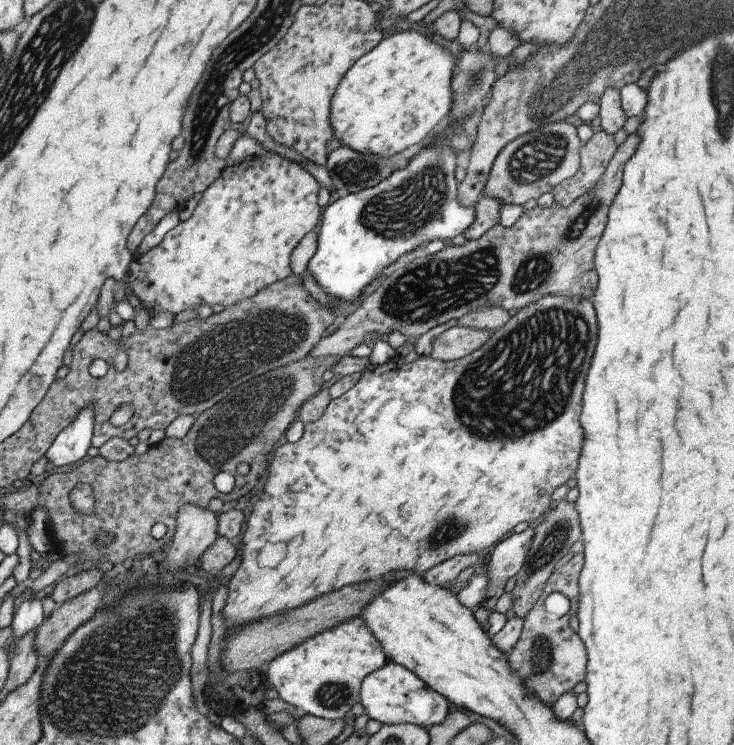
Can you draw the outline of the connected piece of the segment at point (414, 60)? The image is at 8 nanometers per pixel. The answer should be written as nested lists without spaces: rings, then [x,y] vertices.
[[[411,30],[388,35],[345,72],[335,88],[329,111],[333,138],[341,142],[341,147],[347,146],[357,153],[387,158],[418,144],[443,123],[453,102],[451,80],[456,60],[449,50],[430,39],[433,38]]]

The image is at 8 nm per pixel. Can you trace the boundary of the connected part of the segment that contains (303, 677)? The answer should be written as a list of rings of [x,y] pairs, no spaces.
[[[353,618],[349,622],[335,624],[335,628],[325,628],[323,632],[275,656],[273,661],[266,664],[265,680],[268,686],[277,692],[280,700],[301,709],[304,714],[319,719],[338,720],[349,715],[351,707],[358,703],[361,680],[364,680],[369,672],[378,670],[386,663],[381,644],[375,640],[369,628],[365,628],[365,622],[361,618]]]

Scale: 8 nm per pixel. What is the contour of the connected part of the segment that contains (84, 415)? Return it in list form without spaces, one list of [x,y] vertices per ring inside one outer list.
[[[91,409],[79,410],[71,426],[63,428],[47,448],[44,457],[55,466],[73,464],[87,454],[91,443],[93,416]]]

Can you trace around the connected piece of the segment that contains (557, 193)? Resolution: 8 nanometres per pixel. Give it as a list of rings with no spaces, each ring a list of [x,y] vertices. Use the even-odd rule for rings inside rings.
[[[595,129],[591,138],[582,143],[579,150],[577,172],[569,179],[559,182],[550,191],[554,204],[569,206],[573,200],[585,195],[585,192],[590,192],[605,172],[615,150],[617,148],[613,136]]]

